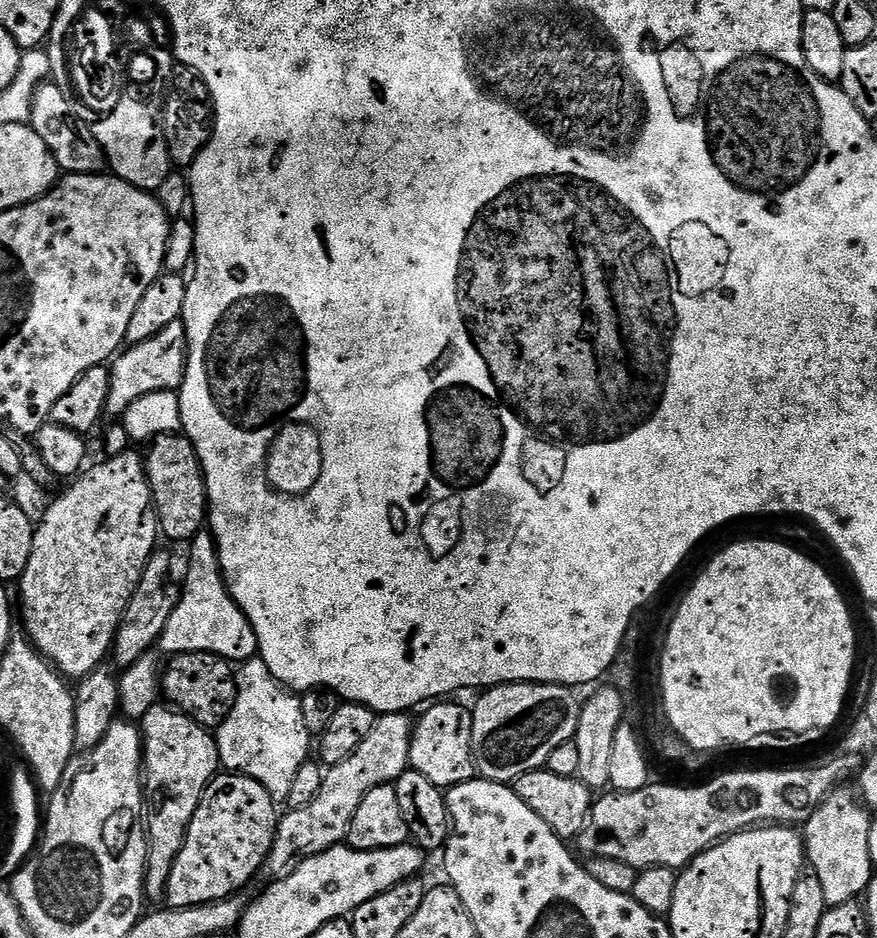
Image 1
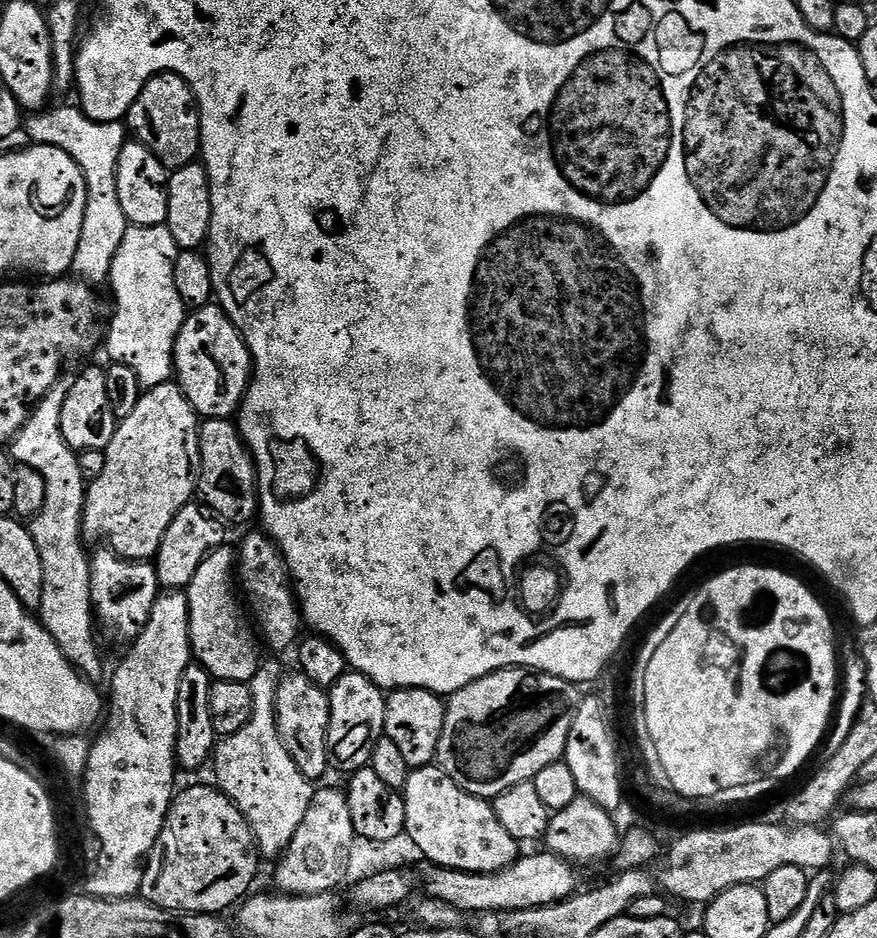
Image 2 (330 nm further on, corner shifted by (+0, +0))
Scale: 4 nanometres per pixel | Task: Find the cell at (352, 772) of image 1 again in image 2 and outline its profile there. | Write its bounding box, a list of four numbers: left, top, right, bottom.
[276,786,358,896]

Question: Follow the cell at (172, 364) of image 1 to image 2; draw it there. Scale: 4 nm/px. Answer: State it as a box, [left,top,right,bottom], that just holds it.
[174,303,252,420]

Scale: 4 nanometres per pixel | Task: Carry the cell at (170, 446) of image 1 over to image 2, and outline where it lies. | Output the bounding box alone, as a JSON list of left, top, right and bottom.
[198,420,260,524]

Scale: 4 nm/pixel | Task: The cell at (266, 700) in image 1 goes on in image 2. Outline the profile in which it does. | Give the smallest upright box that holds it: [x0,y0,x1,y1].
[212,659,315,859]

